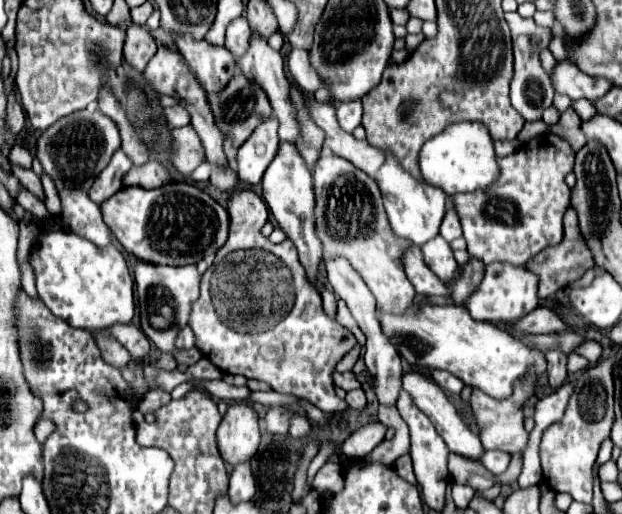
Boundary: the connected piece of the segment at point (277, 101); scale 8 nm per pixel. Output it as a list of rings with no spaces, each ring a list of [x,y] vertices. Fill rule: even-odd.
[[[252,31],[252,35],[250,35],[250,49],[248,49],[248,53],[244,57],[240,57],[236,61],[236,65],[238,65],[238,71],[246,73],[250,79],[254,79],[258,85],[262,85],[262,89],[268,93],[268,99],[270,99],[272,109],[274,109],[274,117],[280,121],[280,129],[278,129],[280,139],[294,143],[298,133],[300,133],[300,127],[298,127],[296,119],[294,119],[294,107],[290,105],[290,99],[288,99],[290,81],[288,81],[286,71],[284,71],[282,55],[268,45],[266,37],[260,37],[260,33]]]

